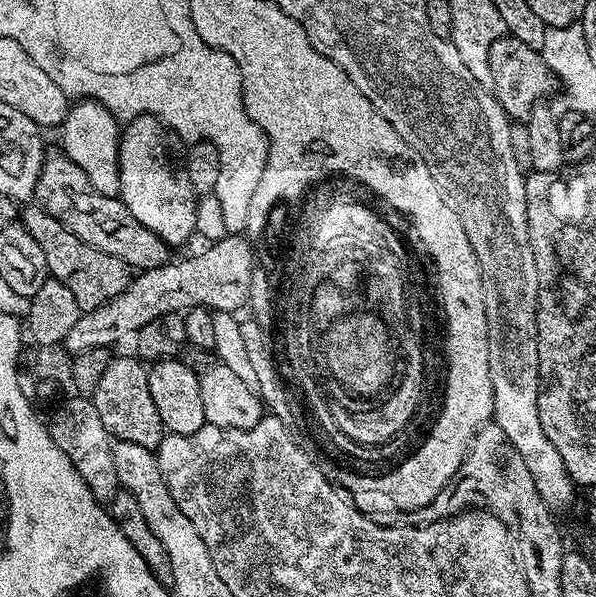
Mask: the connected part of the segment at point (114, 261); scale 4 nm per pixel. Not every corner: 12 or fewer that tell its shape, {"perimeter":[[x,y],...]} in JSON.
{"perimeter":[[42,207],[20,222],[79,312],[124,293],[132,268],[72,234]]}

